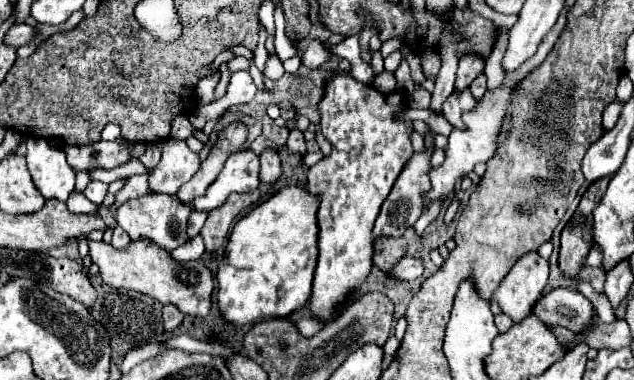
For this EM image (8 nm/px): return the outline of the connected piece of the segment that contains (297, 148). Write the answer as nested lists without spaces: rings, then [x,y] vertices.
[[[294,128],[294,130],[290,130],[290,136],[288,136],[288,142],[286,142],[286,146],[290,148],[290,150],[294,150],[294,152],[298,152],[298,154],[306,154],[306,140],[304,140],[304,136],[302,136],[302,132],[298,130],[298,128]]]

